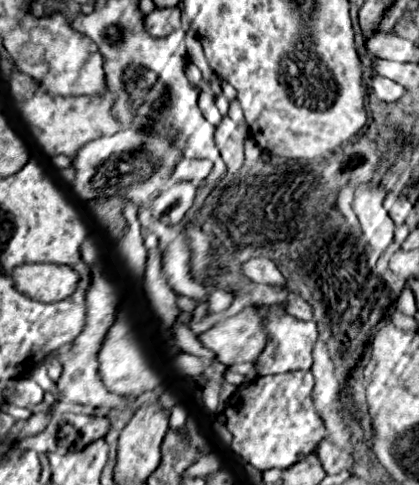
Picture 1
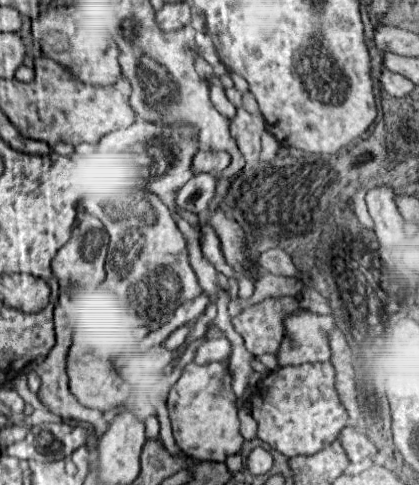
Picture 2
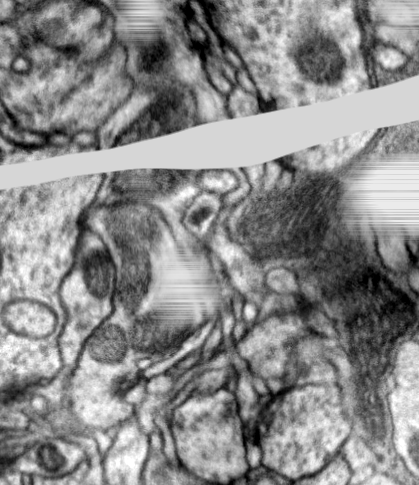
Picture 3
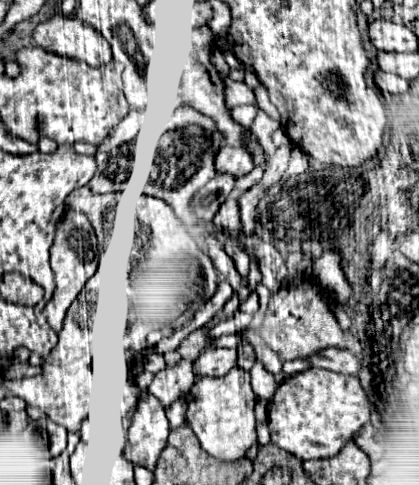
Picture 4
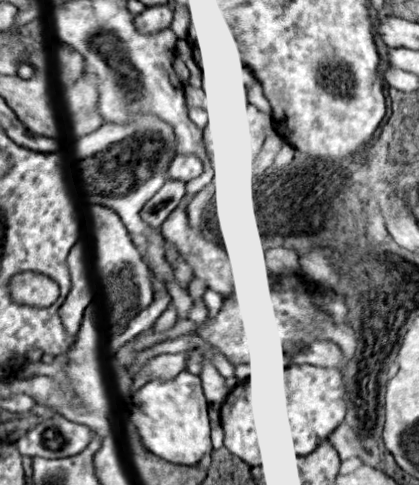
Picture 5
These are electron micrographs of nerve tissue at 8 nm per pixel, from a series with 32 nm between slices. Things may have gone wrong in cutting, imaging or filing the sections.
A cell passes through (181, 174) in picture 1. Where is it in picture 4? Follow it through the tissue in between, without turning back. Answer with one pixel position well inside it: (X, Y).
(233, 162)

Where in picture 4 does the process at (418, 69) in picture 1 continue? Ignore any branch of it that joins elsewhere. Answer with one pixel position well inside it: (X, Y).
(408, 66)

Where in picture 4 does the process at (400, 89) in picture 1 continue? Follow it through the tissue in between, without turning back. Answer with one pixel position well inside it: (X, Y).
(388, 83)

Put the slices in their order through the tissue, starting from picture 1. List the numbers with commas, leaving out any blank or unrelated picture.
1, 2, 3, 5, 4

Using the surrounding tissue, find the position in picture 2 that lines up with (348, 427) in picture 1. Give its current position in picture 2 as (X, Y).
(369, 417)

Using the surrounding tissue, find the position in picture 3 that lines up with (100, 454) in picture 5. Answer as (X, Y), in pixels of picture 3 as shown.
(87, 474)

